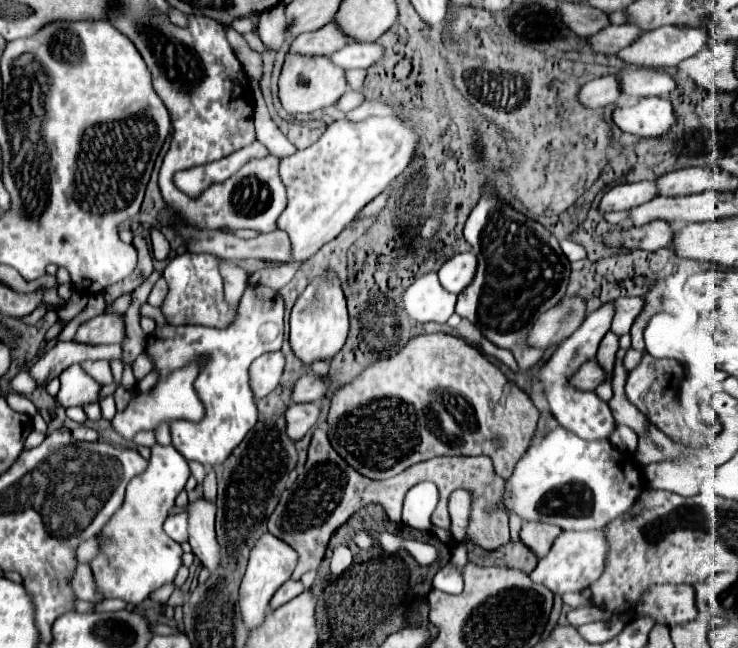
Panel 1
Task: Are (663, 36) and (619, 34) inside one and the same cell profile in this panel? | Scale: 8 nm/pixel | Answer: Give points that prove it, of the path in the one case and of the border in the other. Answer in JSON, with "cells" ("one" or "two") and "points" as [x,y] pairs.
{"cells":"two","points":[[617,55],[622,49],[625,49],[628,45],[634,43],[635,40],[638,40],[644,31]]}

